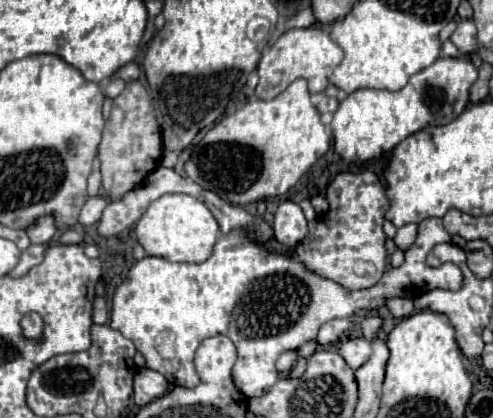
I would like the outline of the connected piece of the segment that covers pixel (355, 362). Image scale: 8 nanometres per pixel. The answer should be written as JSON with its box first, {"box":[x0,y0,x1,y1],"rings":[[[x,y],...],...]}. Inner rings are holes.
{"box":[338,338,372,370],"rings":[[[350,338],[350,340],[342,342],[342,346],[338,348],[338,354],[346,360],[346,364],[352,370],[356,370],[370,358],[372,344],[366,338]]]}

